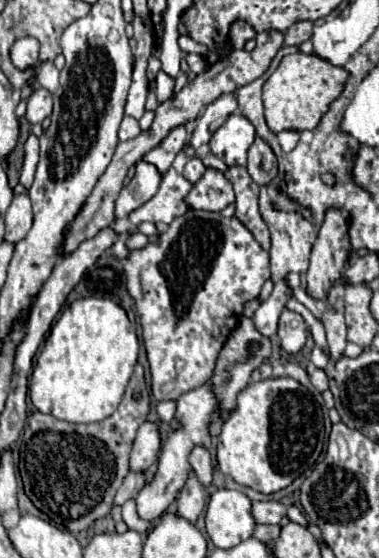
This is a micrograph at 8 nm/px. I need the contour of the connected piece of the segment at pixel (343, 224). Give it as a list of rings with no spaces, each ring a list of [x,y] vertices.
[[[330,207],[320,227],[318,239],[312,247],[308,289],[306,289],[310,297],[326,299],[332,285],[340,279],[348,255],[350,255],[348,219],[340,209]]]

